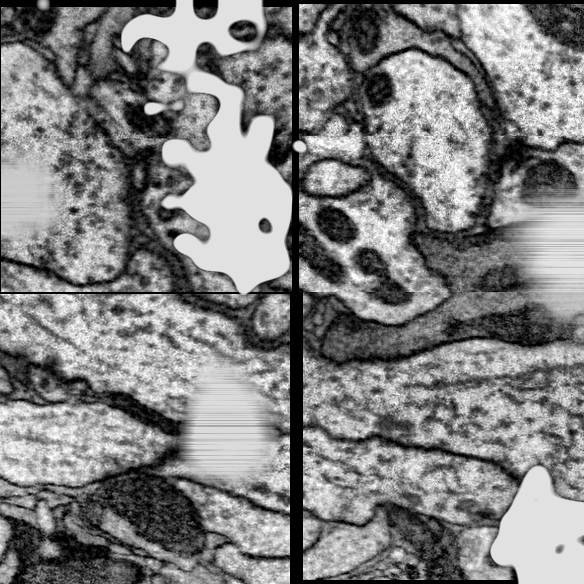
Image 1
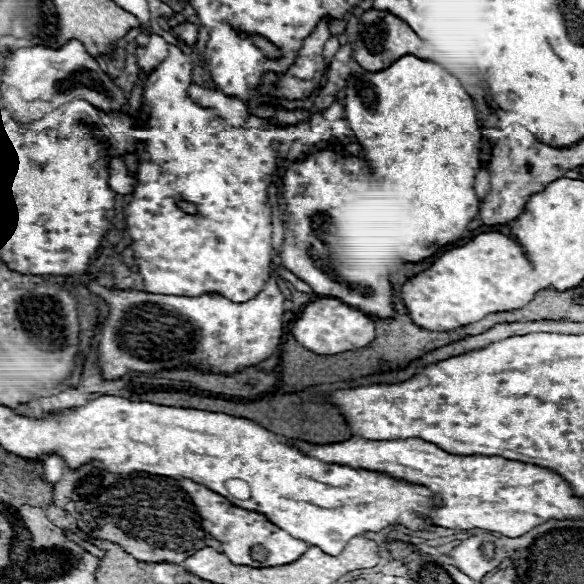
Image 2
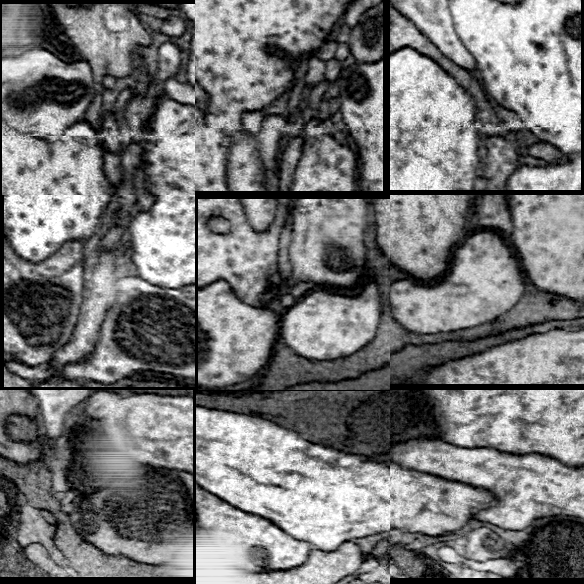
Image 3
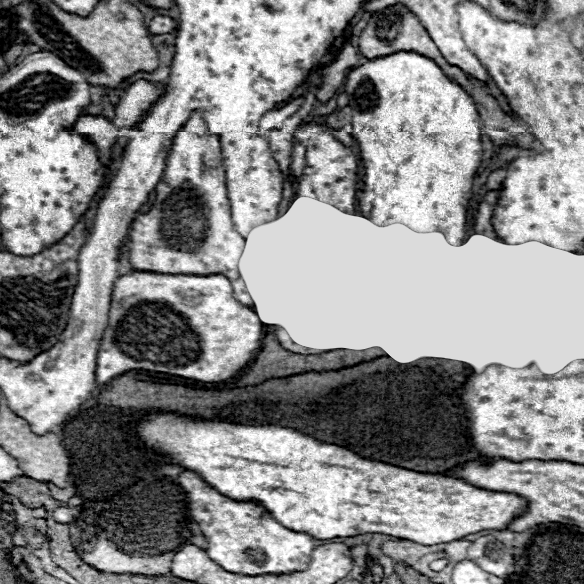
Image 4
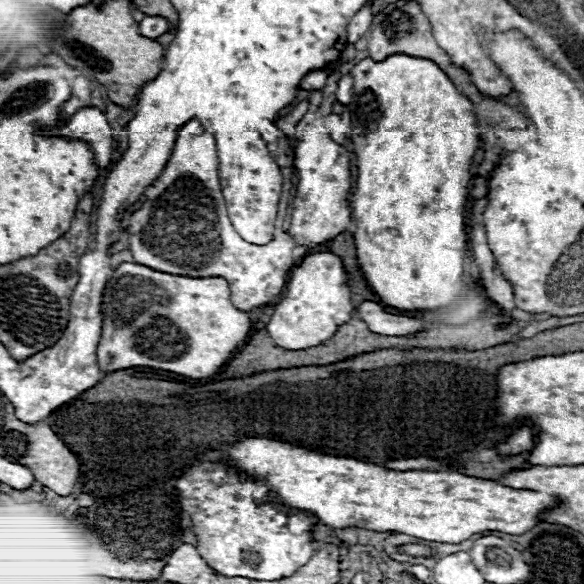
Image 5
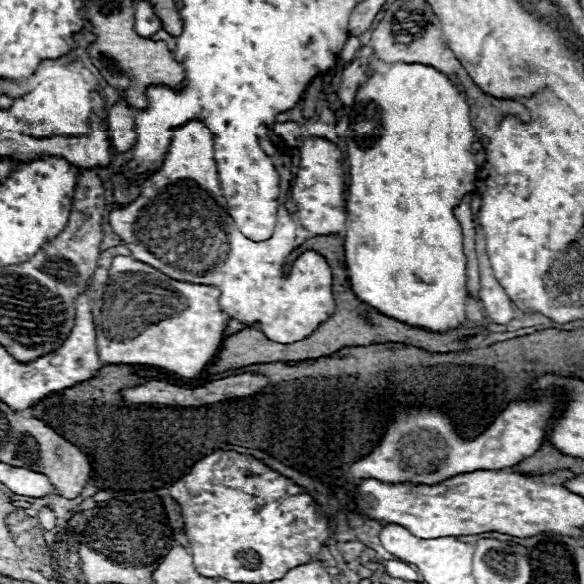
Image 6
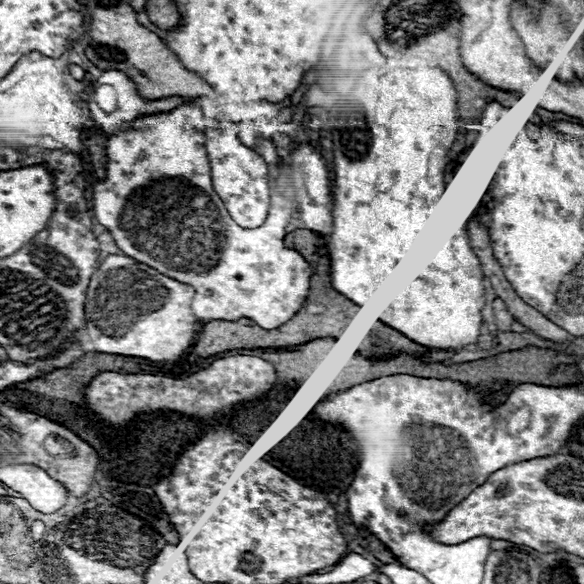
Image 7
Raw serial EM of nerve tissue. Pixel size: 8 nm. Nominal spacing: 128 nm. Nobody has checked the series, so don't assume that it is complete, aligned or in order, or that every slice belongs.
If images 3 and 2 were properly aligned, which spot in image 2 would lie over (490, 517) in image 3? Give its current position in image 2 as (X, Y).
(490, 523)

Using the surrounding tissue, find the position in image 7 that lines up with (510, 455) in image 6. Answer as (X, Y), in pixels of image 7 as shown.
(518, 461)

